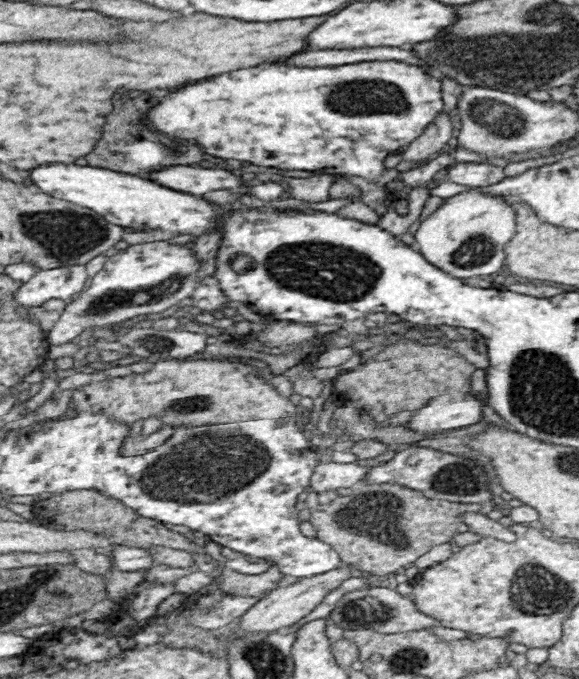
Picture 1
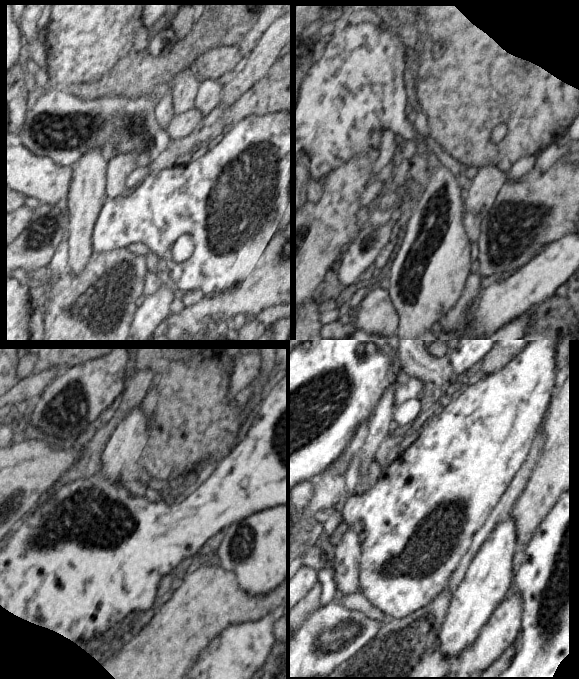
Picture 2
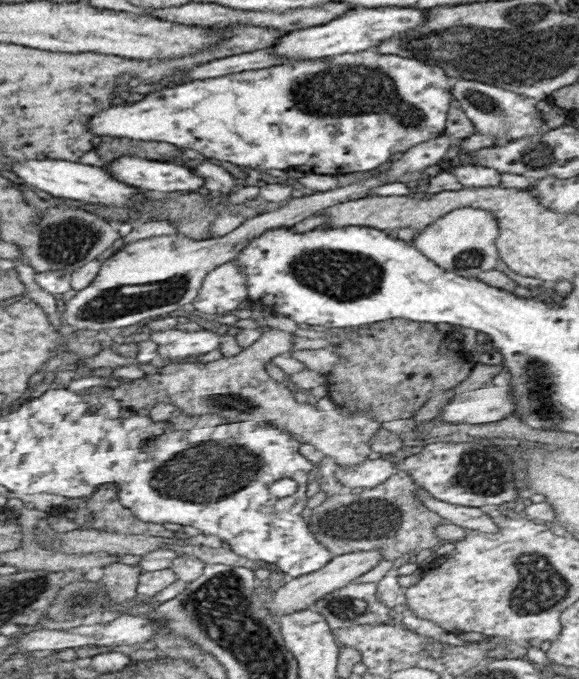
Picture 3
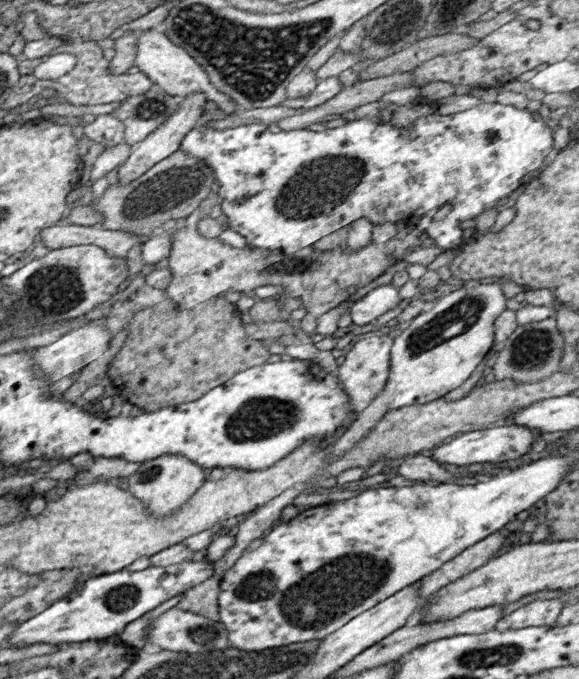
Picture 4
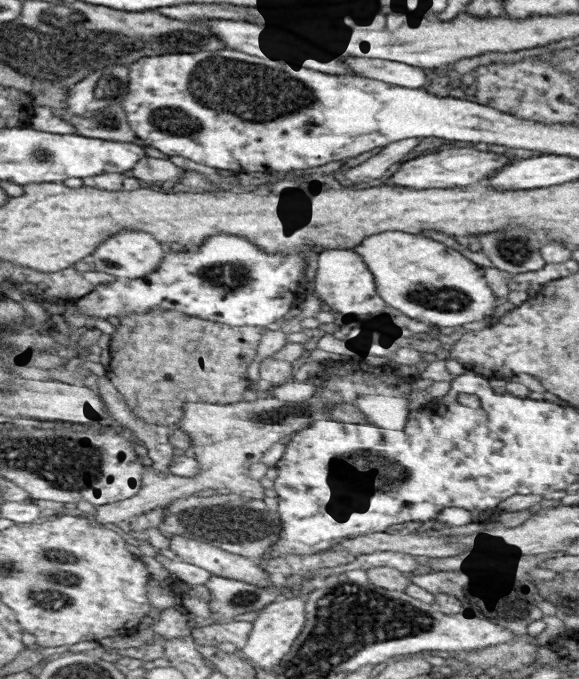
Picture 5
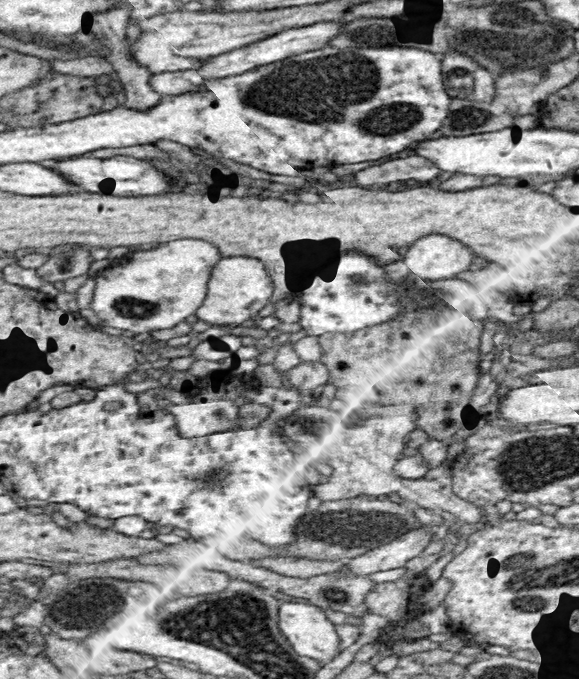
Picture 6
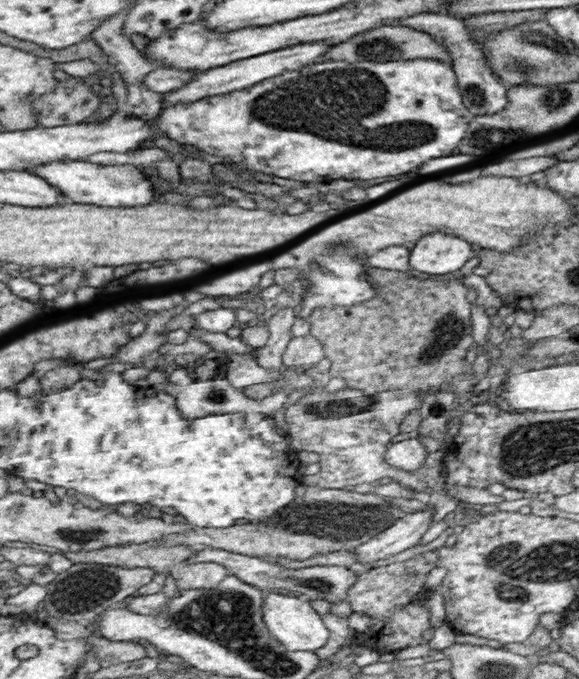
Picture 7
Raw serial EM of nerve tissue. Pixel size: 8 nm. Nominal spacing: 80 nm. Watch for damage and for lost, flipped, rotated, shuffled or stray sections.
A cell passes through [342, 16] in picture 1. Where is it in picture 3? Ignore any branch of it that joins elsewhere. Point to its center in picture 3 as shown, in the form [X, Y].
[363, 28]

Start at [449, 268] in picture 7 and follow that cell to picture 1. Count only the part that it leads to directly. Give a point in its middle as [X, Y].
[465, 236]

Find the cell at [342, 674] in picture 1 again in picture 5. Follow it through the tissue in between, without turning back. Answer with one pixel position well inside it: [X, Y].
[272, 633]

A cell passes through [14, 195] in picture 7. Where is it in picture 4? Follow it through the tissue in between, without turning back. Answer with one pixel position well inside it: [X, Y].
[559, 414]

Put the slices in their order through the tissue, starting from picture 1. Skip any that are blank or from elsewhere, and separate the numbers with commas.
1, 2, 3, 4, 5, 6, 7

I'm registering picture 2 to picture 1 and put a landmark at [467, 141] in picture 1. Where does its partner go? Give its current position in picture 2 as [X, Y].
[330, 598]

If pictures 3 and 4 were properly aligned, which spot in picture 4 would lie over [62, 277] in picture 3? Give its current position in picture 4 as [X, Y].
[524, 319]

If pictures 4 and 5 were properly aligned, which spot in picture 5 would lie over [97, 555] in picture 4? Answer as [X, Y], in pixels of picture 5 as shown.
[33, 204]

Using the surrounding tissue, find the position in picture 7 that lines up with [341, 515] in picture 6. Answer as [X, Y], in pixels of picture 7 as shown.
[330, 506]

